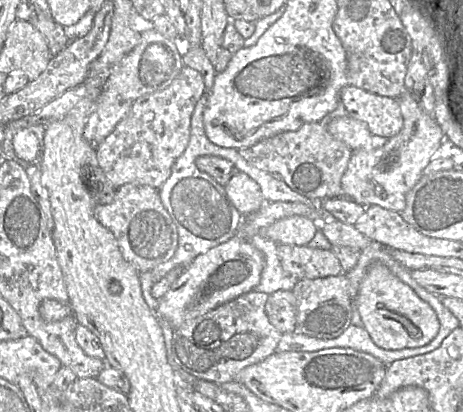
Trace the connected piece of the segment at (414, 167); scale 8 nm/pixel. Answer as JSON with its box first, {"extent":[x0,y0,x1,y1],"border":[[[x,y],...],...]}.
{"extent":[341,91,444,212],"border":[[[407,91],[397,98],[403,117],[403,127],[395,136],[387,139],[380,148],[352,151],[346,171],[341,178],[342,197],[352,199],[363,206],[378,205],[402,212],[406,195],[416,185],[423,170],[435,156],[444,133],[433,117],[428,115]]]}

